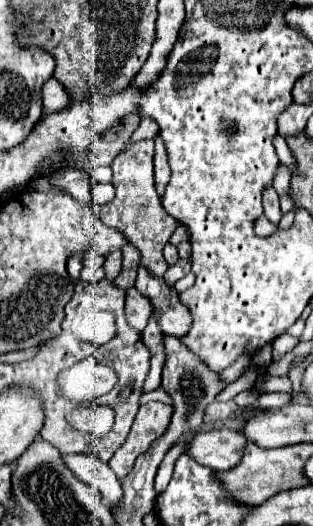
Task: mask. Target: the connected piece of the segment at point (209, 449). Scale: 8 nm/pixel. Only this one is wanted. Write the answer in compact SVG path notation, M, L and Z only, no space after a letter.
M216 429L208 433L196 433L188 455L200 465L212 467L216 471L232 469L244 457L244 447L248 441L240 437L240 431Z

